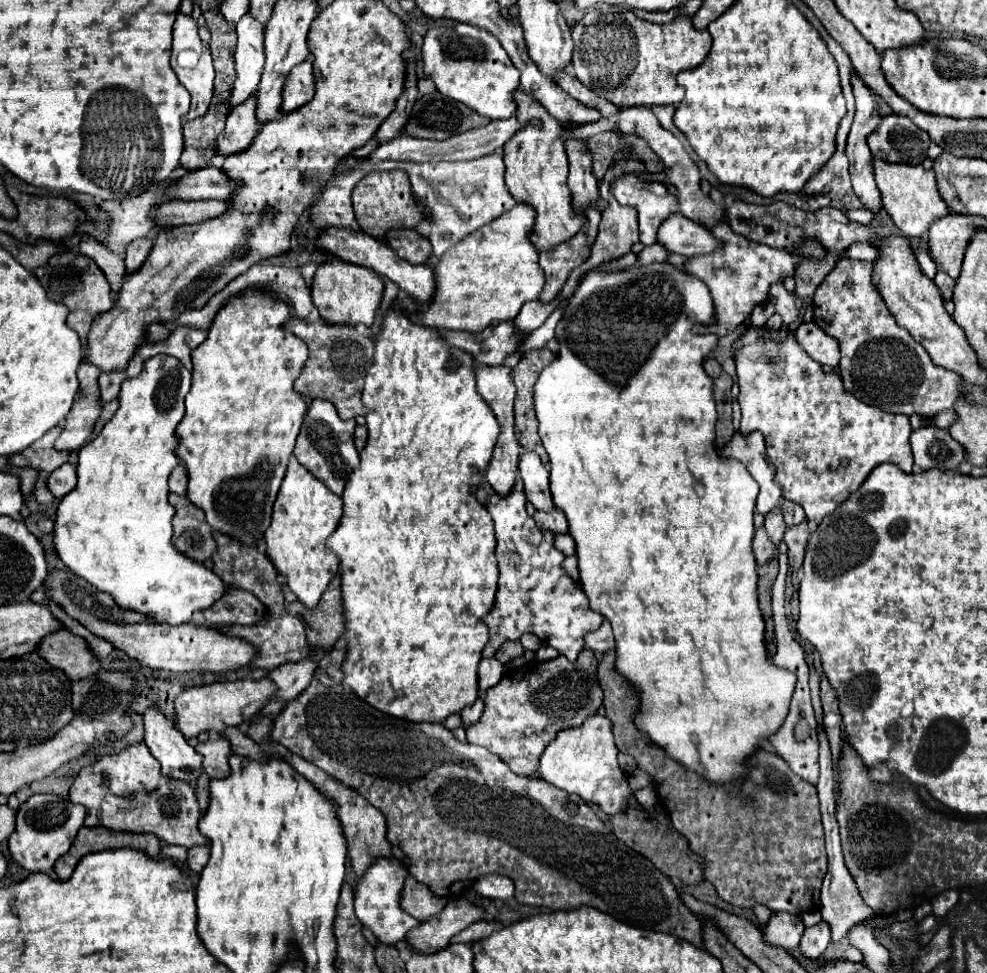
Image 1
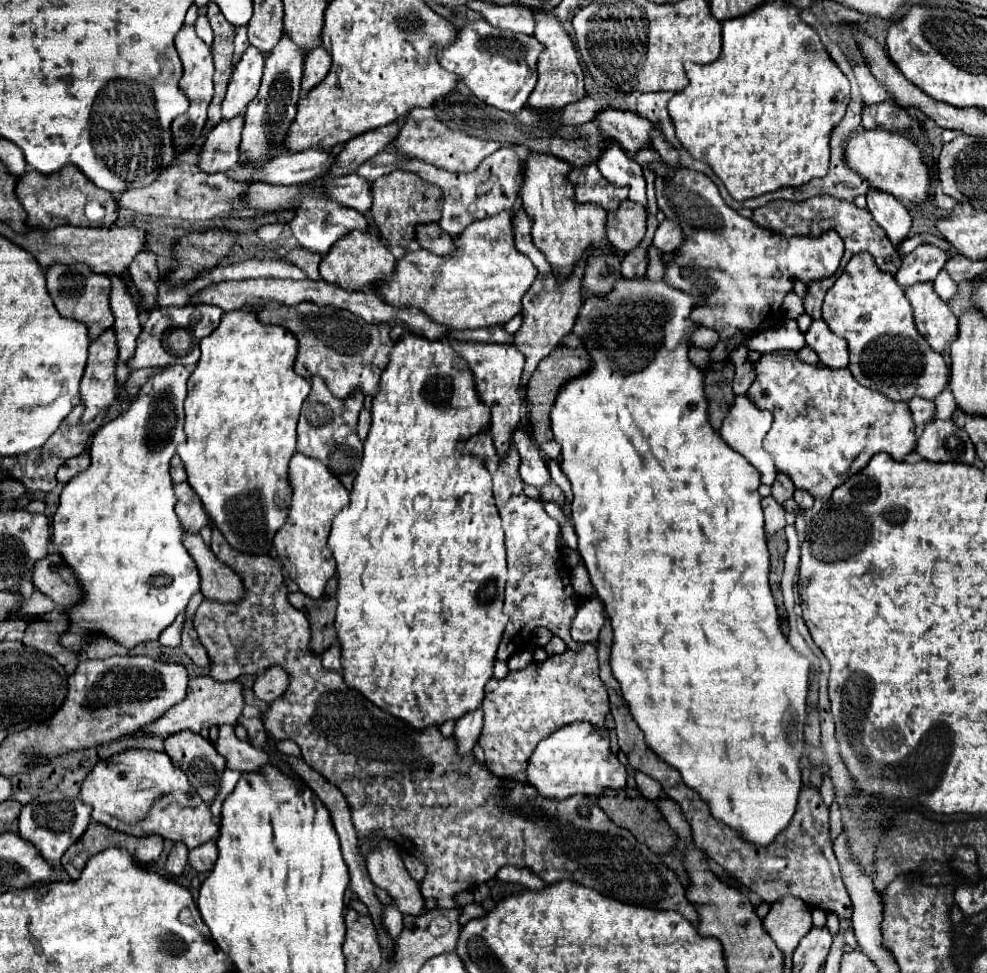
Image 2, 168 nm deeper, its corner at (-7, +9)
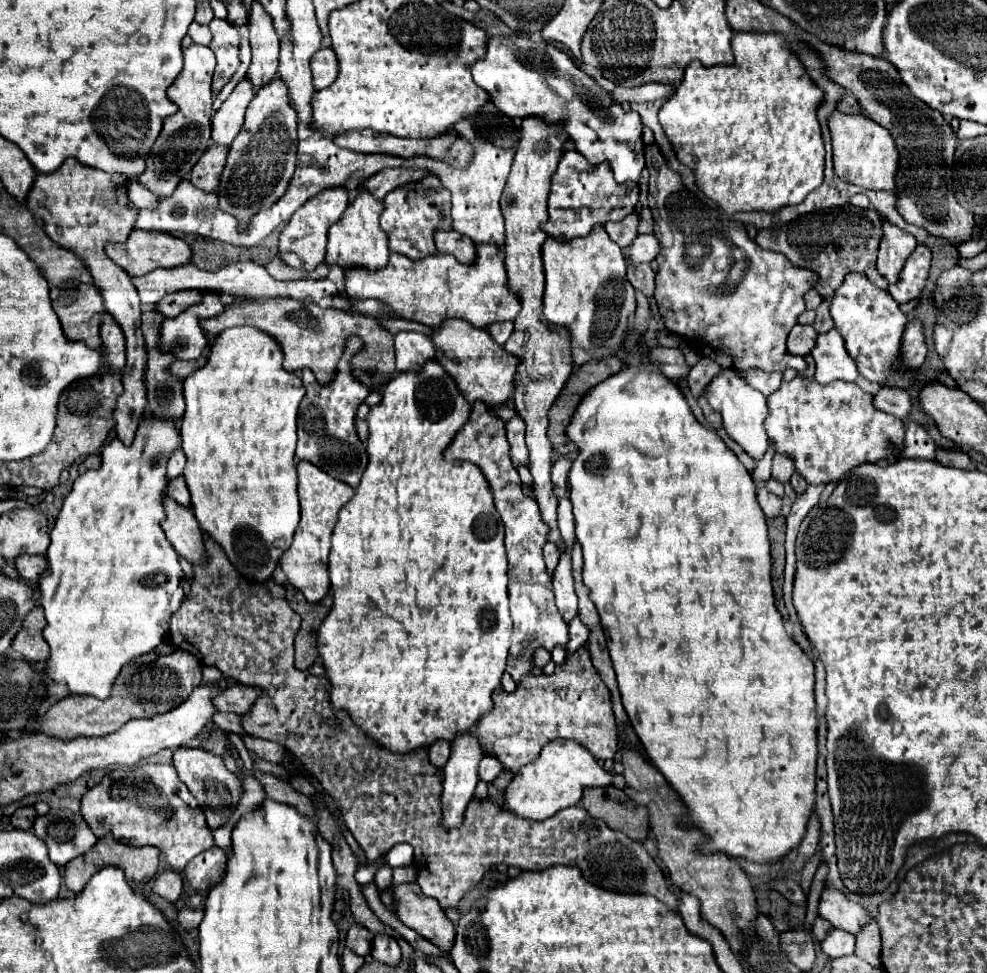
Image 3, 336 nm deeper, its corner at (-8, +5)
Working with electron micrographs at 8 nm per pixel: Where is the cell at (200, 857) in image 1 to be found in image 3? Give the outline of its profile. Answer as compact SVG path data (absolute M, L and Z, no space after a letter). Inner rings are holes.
M212 846L210 850L202 852L200 856L188 862L188 866L184 868L184 878L194 890L210 890L214 884L222 880L226 860L226 852L218 846Z

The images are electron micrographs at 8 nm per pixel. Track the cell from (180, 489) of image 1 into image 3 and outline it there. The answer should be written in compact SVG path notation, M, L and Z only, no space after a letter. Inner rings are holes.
M176 450L176 452L172 454L172 458L168 460L168 478L174 480L174 478L182 476L184 466L186 466L186 456L184 456L182 450Z

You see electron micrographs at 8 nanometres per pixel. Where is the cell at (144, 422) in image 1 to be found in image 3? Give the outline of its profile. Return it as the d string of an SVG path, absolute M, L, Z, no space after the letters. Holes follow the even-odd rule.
M144 414L140 418L138 424L138 432L136 438L132 442L132 446L124 446L120 438L114 438L108 446L104 446L100 458L102 458L102 466L98 470L88 470L86 474L78 476L74 480L74 486L70 490L70 494L64 498L62 510L56 518L56 524L50 532L50 546L48 546L48 574L44 574L42 582L40 582L40 592L42 592L42 606L46 610L46 620L48 626L44 628L44 638L50 646L50 660L46 662L48 666L48 676L54 682L64 682L72 694L90 694L96 698L108 698L110 688L120 672L120 668L124 664L128 664L130 660L138 658L144 652L154 650L168 634L168 626L170 626L170 618L172 614L180 608L182 600L184 600L184 572L180 566L180 558L178 552L170 546L164 530L162 530L162 522L164 522L164 496L166 496L166 488L168 488L168 476L166 476L166 462L172 456L174 450L180 448L180 430L178 424L172 418L154 418L150 414Z

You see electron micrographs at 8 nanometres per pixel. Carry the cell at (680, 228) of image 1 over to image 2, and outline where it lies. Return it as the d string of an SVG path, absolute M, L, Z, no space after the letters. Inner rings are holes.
M665 220L659 224L651 246L657 248L661 254L671 254L675 248L679 248L683 242L683 230L679 228L677 222Z

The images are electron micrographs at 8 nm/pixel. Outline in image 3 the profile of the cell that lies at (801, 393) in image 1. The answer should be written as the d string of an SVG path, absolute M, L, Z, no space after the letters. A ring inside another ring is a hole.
M800 374L790 380L782 382L782 386L766 398L770 416L764 422L766 434L770 444L774 444L776 454L786 456L794 462L794 468L808 484L830 484L840 482L852 468L864 462L892 462L894 450L902 450L906 428L900 418L892 418L890 414L878 410L874 406L874 394L860 390L858 384L836 380L832 384L818 384L816 380L804 380Z

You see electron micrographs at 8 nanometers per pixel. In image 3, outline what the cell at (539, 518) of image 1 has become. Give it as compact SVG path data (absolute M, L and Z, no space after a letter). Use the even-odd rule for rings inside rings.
M560 458L552 466L552 484L554 484L554 494L558 498L568 496L568 470L570 470L570 464L572 464L572 460Z

